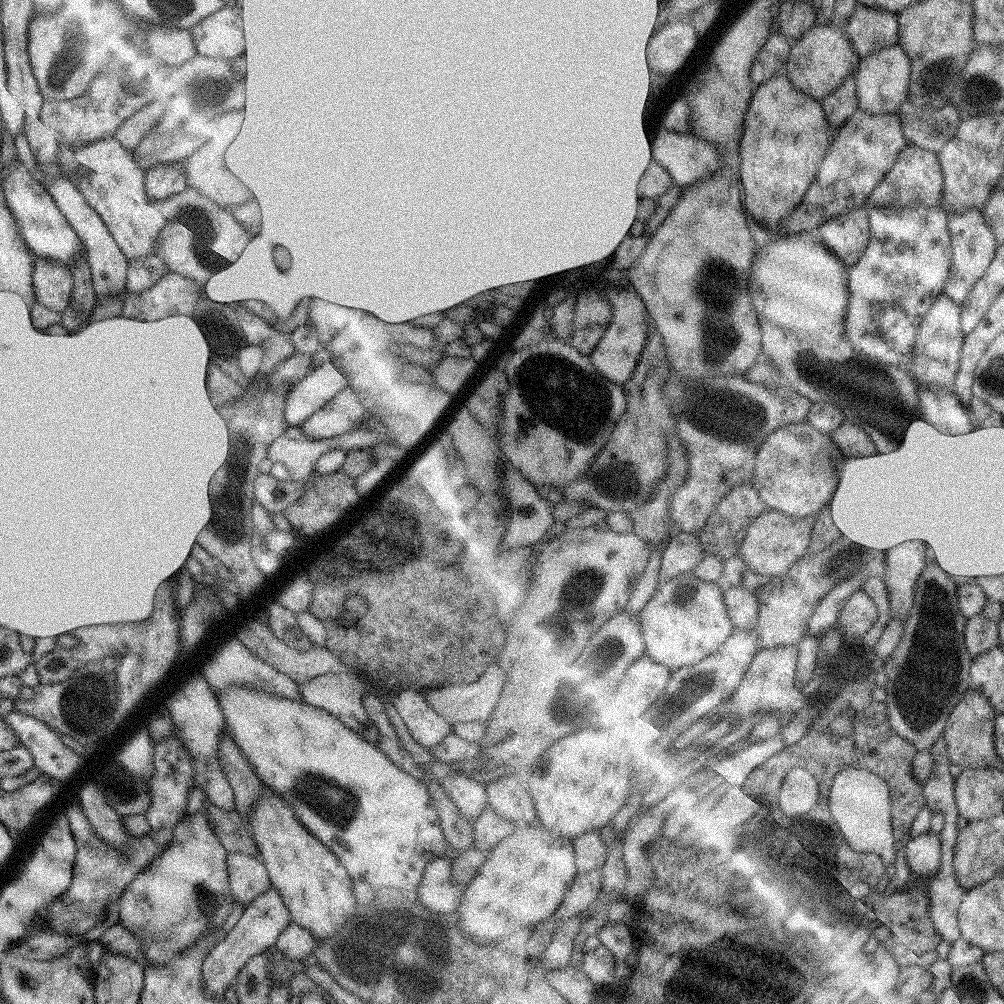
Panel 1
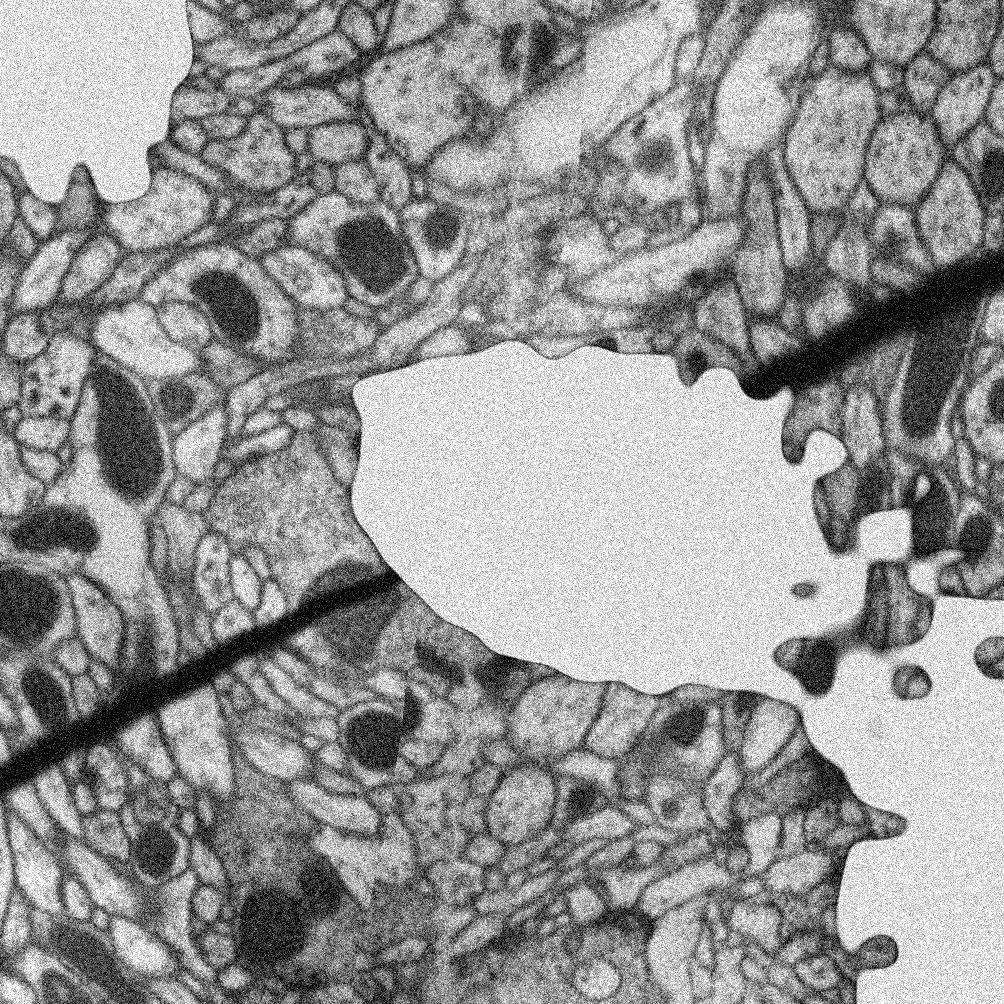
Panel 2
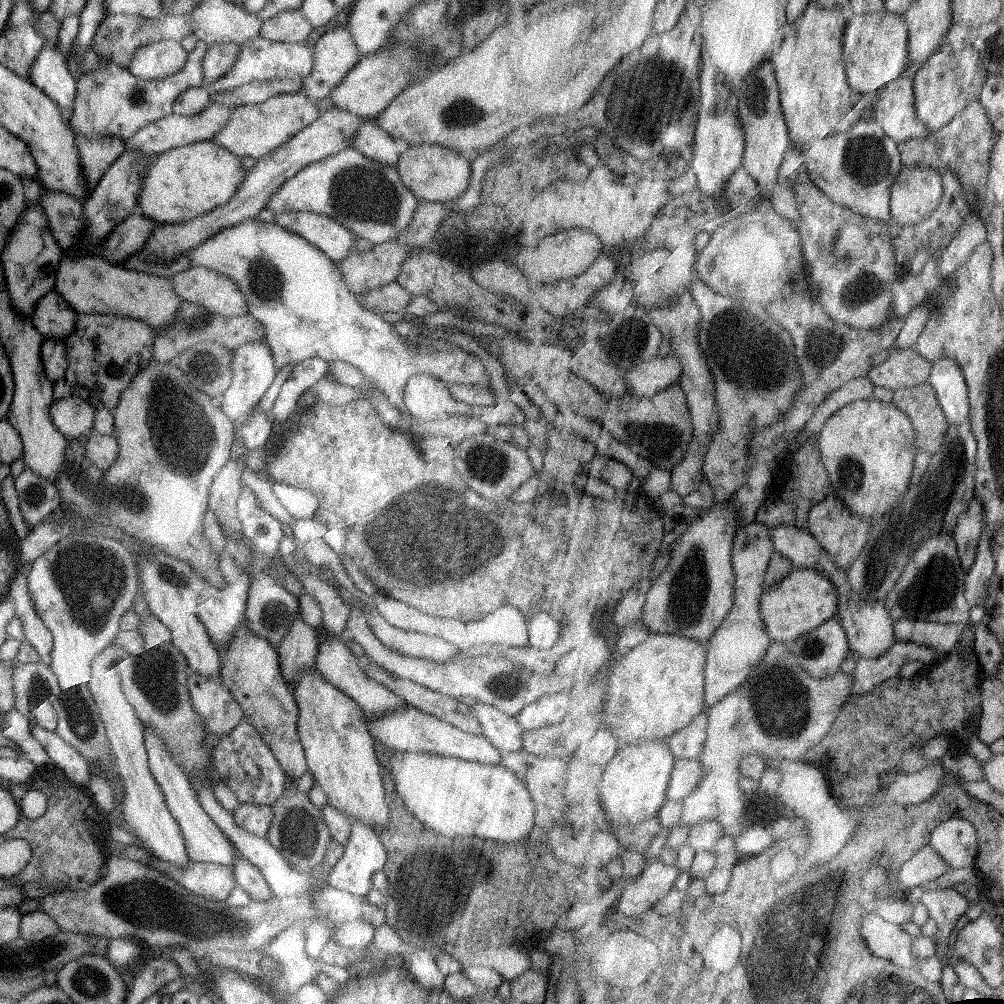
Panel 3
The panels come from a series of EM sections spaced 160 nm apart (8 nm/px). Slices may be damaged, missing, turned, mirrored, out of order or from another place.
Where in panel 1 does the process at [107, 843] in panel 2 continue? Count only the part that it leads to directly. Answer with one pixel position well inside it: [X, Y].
[101, 871]

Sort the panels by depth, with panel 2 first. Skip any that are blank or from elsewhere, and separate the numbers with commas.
2, 3, 1

